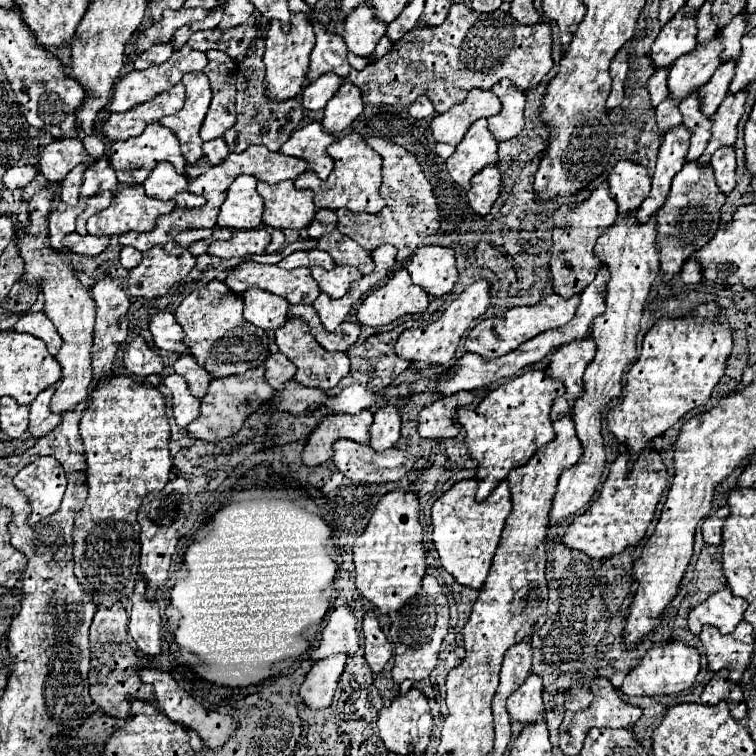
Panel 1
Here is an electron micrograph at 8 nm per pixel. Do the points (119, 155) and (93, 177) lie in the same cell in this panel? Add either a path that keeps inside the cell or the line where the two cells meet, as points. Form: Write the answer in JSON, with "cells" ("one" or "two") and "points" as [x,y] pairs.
{"cells":"two","points":[[108,157],[111,167],[113,167],[113,169],[115,169],[116,171],[116,176],[119,183]]}

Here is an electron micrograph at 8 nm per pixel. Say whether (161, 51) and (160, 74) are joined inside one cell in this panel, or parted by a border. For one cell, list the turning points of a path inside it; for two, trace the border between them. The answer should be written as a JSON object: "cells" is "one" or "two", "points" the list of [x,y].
{"cells":"two","points":[[135,69],[143,70],[160,65],[167,61],[174,51]]}

